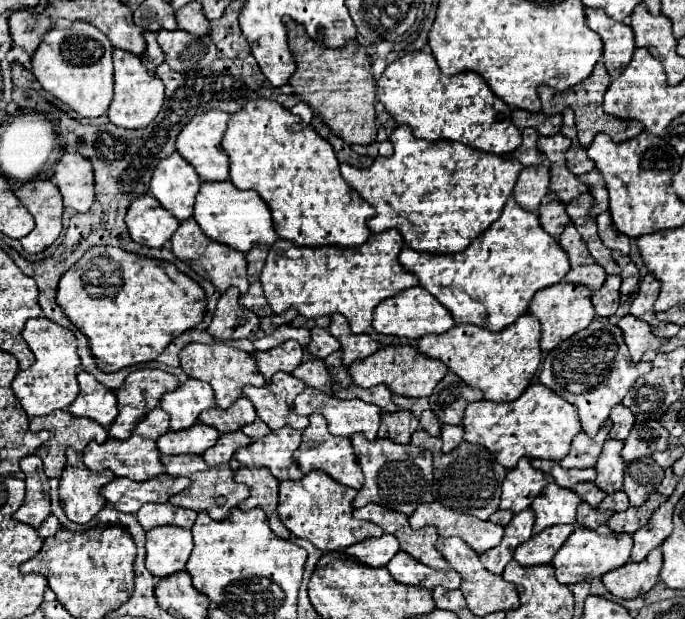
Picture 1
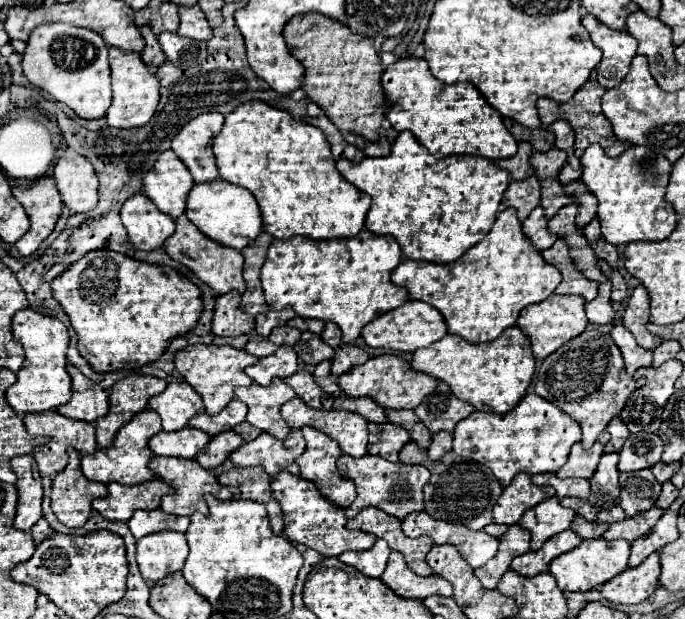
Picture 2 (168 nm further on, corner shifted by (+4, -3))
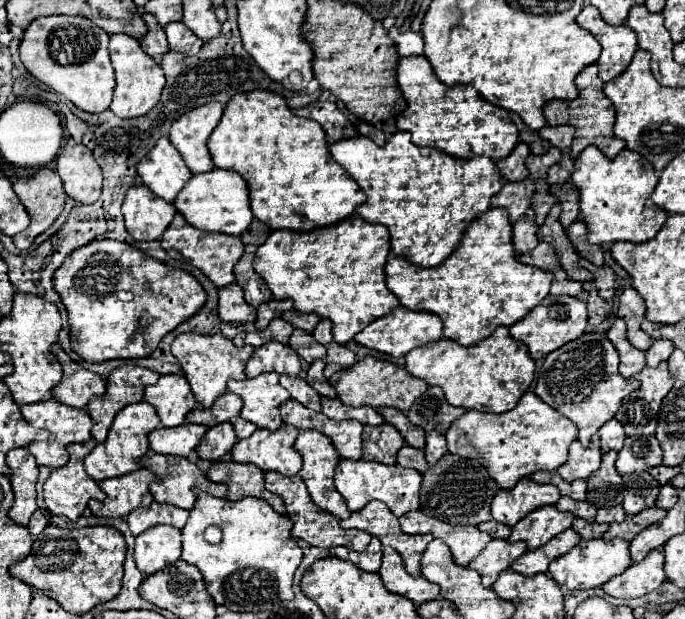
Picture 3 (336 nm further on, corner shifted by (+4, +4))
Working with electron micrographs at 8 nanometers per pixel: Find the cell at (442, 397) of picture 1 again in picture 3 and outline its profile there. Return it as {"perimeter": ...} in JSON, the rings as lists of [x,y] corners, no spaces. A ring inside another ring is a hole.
{"perimeter":[[[432,385],[426,393],[422,393],[414,401],[414,405],[408,411],[408,419],[410,419],[410,423],[422,427],[426,433],[430,433],[430,431],[446,433],[450,423],[454,419],[458,419],[462,413],[466,413],[464,407],[450,405],[446,401],[444,393],[436,385]]]}

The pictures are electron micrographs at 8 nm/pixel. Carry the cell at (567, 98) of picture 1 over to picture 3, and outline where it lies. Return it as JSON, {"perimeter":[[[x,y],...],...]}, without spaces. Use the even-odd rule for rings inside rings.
{"perimeter":[[[590,65],[586,67],[578,79],[576,79],[576,87],[580,91],[580,95],[574,99],[574,101],[548,101],[544,105],[544,117],[546,117],[546,123],[548,125],[574,125],[576,127],[576,135],[574,135],[574,143],[570,147],[570,155],[576,159],[580,155],[580,151],[588,145],[596,145],[606,157],[614,159],[624,147],[626,143],[622,139],[618,139],[614,133],[612,133],[612,127],[614,127],[614,109],[612,109],[612,103],[610,99],[604,95],[602,91],[602,85],[604,81],[598,77],[598,67],[596,65]]]}

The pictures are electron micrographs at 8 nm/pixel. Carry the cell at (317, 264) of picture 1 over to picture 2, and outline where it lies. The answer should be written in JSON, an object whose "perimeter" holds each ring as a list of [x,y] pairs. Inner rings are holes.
{"perimeter":[[[362,230],[352,238],[334,240],[296,236],[272,242],[260,280],[266,304],[272,310],[290,306],[302,318],[334,322],[342,330],[342,340],[352,344],[368,322],[408,300],[408,292],[390,280],[390,274],[400,260],[402,250],[394,236],[378,236],[368,230]]]}

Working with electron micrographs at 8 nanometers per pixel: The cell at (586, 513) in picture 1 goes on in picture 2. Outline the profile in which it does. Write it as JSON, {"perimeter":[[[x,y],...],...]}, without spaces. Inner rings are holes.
{"perimeter":[[[576,516],[570,524],[570,530],[576,532],[580,538],[600,538],[606,532],[606,524],[598,524],[598,522],[588,522],[582,516]]]}

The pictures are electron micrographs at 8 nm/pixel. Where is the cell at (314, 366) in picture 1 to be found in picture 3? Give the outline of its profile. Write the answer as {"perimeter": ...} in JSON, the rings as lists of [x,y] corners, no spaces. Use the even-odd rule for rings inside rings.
{"perimeter":[[[280,375],[280,385],[286,387],[292,395],[292,399],[300,401],[312,411],[320,411],[320,395],[308,385],[306,379],[302,377],[290,377],[290,375]]]}

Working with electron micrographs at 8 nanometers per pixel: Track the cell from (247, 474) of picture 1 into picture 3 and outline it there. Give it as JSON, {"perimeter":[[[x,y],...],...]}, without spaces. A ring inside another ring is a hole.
{"perimeter":[[[218,461],[210,467],[210,471],[206,473],[206,477],[210,481],[216,483],[226,483],[228,485],[228,495],[226,499],[242,499],[246,495],[250,497],[260,497],[264,501],[268,501],[272,505],[272,509],[280,515],[286,515],[286,507],[280,495],[270,493],[264,487],[264,471],[258,469],[252,463],[236,463],[236,461]]]}

